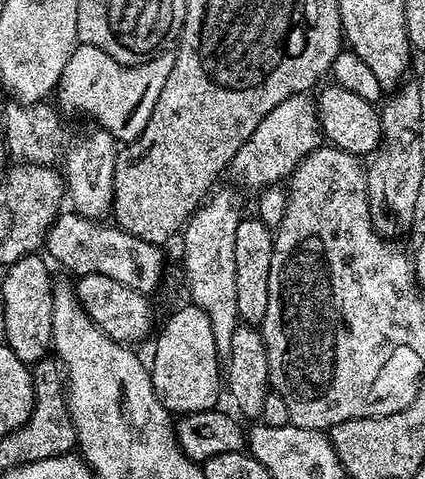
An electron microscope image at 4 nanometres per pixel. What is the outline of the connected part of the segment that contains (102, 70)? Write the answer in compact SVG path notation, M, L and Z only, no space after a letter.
M78 44L77 50L67 59L63 75L55 90L56 104L69 113L93 113L96 124L117 138L118 142L136 141L141 136L155 103L159 103L159 91L171 75L173 53L162 51L142 65L121 65L114 57L99 51L99 47Z

